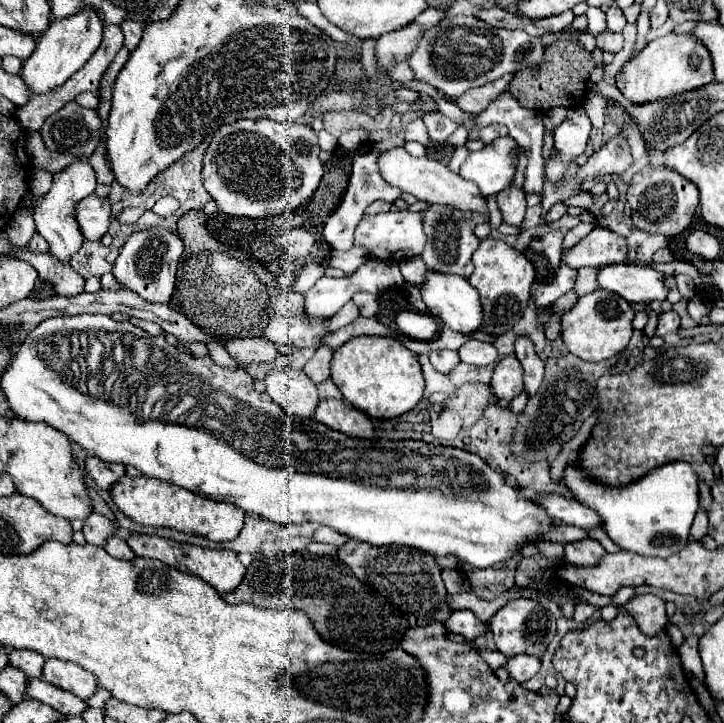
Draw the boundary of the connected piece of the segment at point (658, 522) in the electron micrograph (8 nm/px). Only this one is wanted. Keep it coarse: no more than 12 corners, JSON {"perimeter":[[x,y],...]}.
{"perimeter":[[568,458],[564,484],[616,546],[668,558],[698,510],[688,462],[600,488]]}

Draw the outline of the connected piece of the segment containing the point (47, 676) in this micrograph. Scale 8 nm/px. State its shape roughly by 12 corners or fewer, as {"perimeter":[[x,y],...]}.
{"perimeter":[[46,660],[42,678],[88,700],[98,688],[88,670]]}

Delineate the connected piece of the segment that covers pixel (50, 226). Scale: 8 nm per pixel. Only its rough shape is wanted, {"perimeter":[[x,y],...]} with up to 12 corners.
{"perimeter":[[88,160],[54,174],[36,200],[36,230],[50,254],[70,262],[84,236],[78,200],[94,194]]}

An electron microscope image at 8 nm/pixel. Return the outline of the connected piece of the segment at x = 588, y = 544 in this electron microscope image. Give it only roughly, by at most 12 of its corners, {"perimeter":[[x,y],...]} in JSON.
{"perimeter":[[592,538],[564,544],[564,558],[596,566],[606,550]]}

